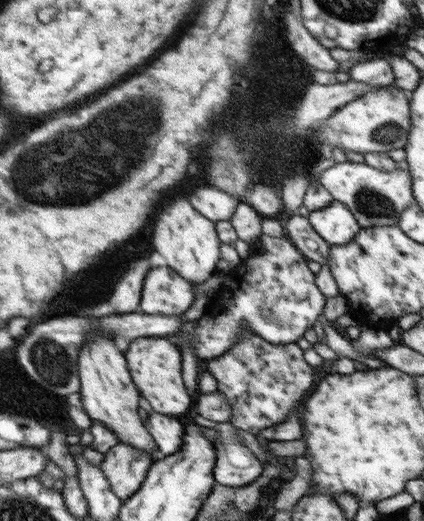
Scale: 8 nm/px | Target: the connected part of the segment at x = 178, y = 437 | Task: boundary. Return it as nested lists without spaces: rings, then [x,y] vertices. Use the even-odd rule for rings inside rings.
[[[148,405],[147,410],[149,415],[145,419],[145,427],[152,434],[153,441],[157,443],[159,451],[165,456],[175,454],[183,444],[184,425],[172,416],[155,412]]]

